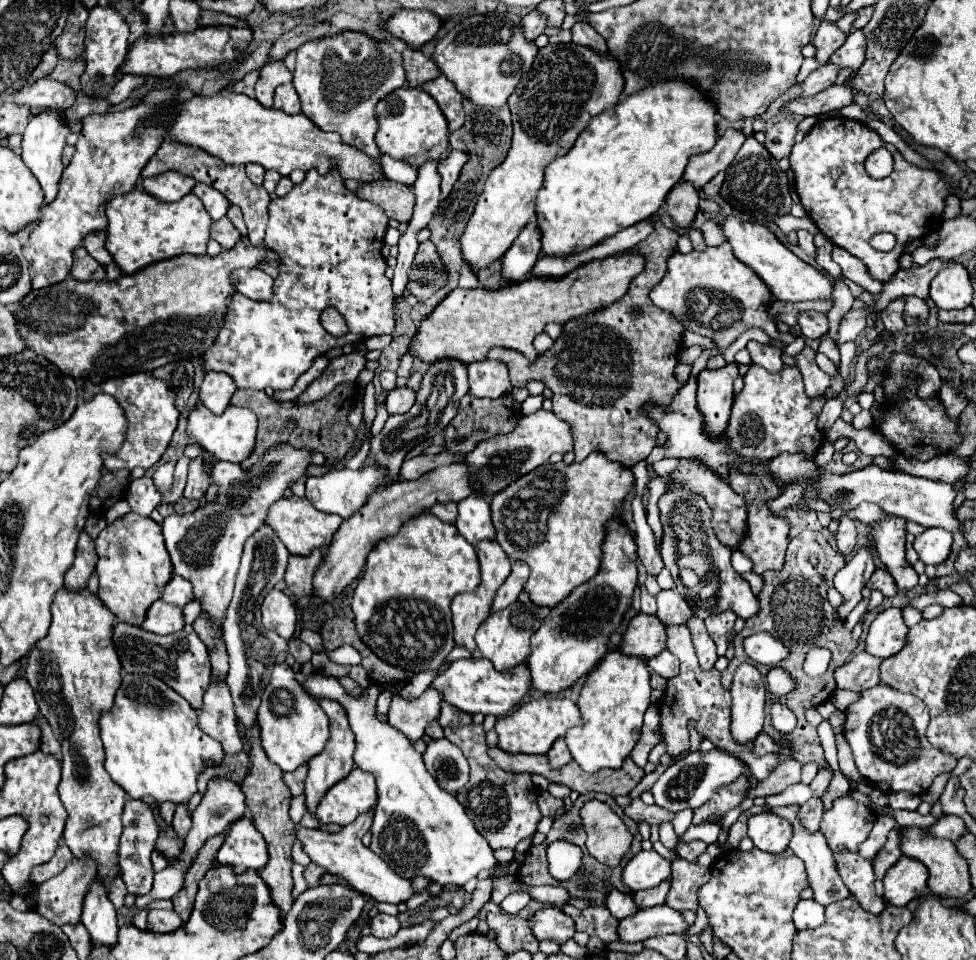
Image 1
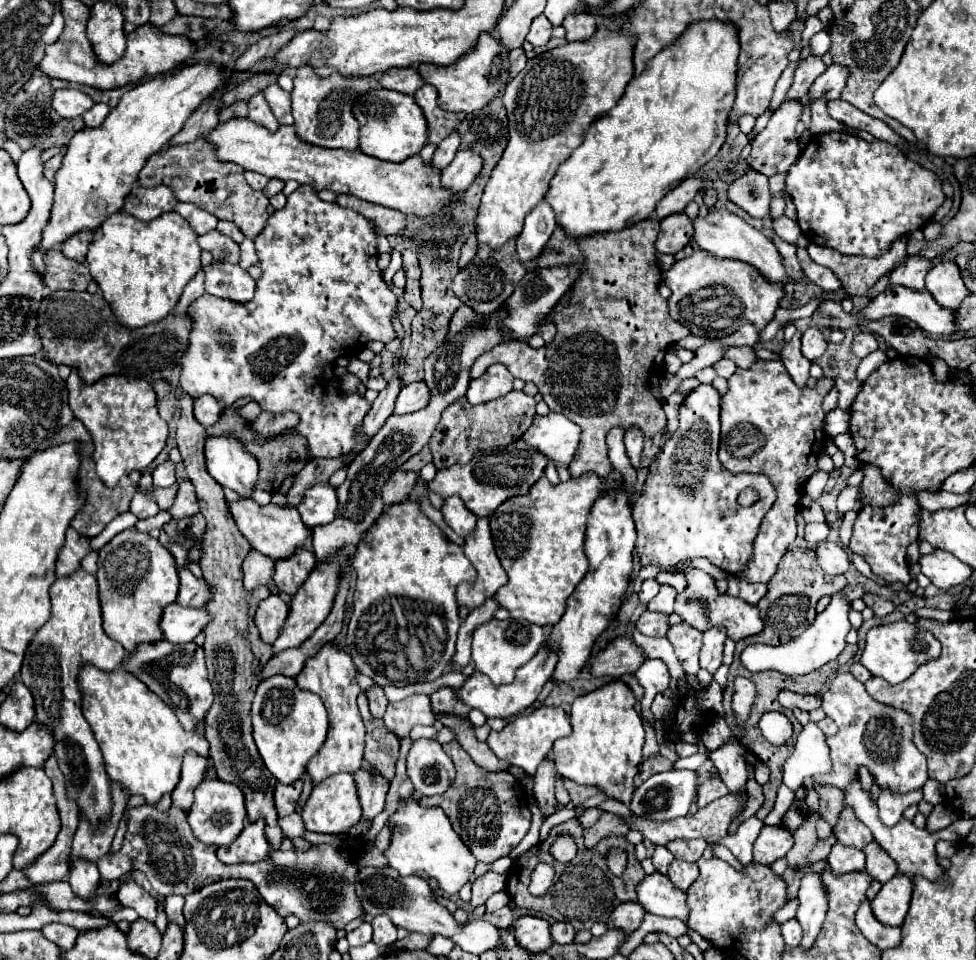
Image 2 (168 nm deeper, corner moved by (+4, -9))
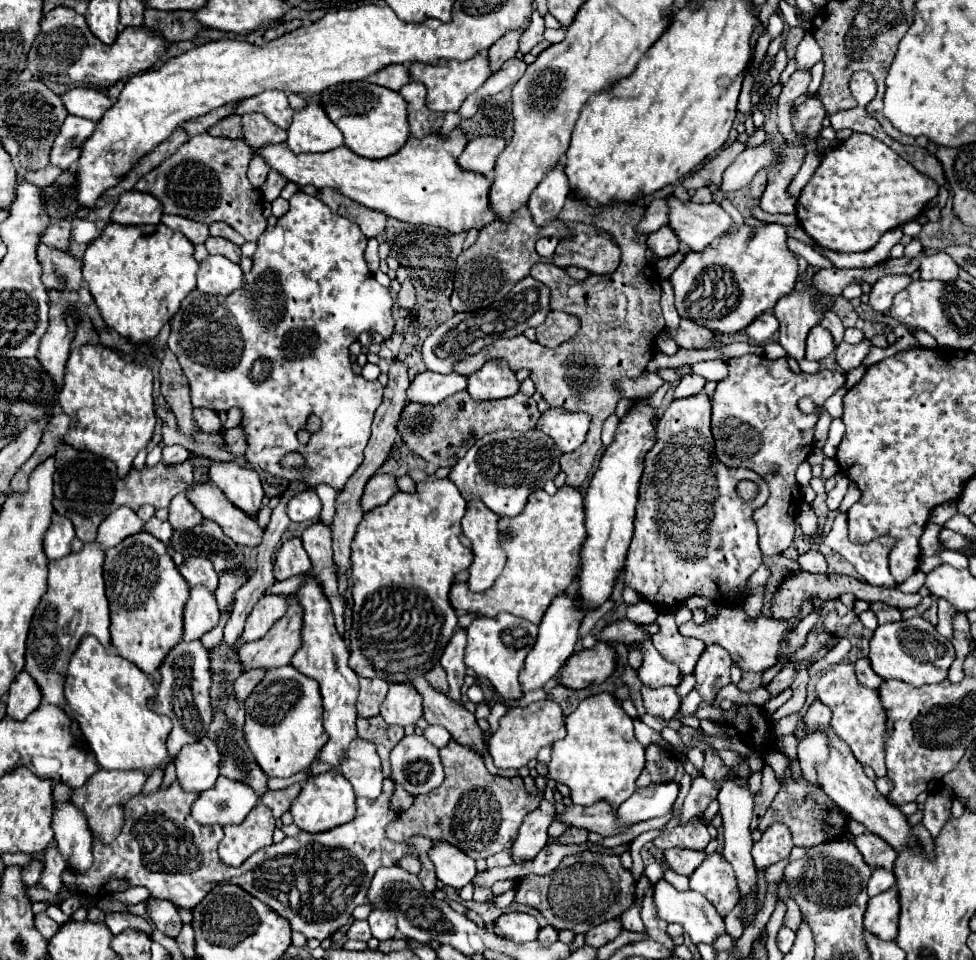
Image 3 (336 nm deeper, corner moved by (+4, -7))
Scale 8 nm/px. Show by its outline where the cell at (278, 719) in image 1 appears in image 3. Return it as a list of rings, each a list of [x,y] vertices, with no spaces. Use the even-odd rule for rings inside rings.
[[[294,666],[268,670],[244,706],[244,740],[266,776],[294,776],[296,772],[308,768],[328,742],[328,734],[324,732],[320,720],[322,696],[318,682],[300,674]]]

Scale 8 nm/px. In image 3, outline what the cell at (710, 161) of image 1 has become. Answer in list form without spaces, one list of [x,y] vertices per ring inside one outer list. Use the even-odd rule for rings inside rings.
[[[652,200],[650,206],[644,210],[644,216],[640,224],[636,226],[636,232],[640,234],[652,234],[658,228],[662,228],[668,222],[668,206],[664,200]]]

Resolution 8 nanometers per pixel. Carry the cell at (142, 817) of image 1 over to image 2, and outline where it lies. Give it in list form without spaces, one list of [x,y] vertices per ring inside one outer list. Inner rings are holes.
[[[132,880],[122,882],[118,892],[116,892],[116,898],[122,906],[134,908],[140,918],[146,918],[146,920],[154,922],[154,918],[156,918],[156,900],[144,888],[140,888],[136,882],[132,882]]]

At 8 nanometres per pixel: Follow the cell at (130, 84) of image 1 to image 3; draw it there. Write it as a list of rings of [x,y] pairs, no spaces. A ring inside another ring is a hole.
[[[68,116],[64,124],[60,126],[60,132],[52,144],[50,152],[50,164],[66,170],[72,162],[80,158],[80,148],[82,144],[92,136],[96,124],[88,122],[84,118]]]

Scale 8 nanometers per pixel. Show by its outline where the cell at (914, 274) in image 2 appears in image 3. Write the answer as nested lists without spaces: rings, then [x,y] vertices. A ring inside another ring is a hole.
[[[884,276],[880,278],[874,286],[872,286],[872,292],[870,292],[870,300],[868,304],[878,310],[878,312],[884,312],[892,306],[892,298],[910,284],[910,276]]]

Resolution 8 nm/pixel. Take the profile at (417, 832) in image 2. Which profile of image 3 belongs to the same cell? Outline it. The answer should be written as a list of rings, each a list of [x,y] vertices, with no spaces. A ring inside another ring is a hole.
[[[434,842],[432,852],[428,852],[428,854],[436,866],[438,880],[442,880],[446,886],[460,890],[466,884],[472,884],[474,876],[478,874],[474,860],[468,858],[458,848],[454,848],[452,844]]]

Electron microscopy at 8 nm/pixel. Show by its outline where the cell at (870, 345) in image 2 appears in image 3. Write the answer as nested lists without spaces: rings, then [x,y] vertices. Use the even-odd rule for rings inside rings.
[[[864,340],[864,342],[856,344],[856,346],[846,344],[846,342],[842,342],[838,346],[838,350],[836,350],[836,362],[844,370],[844,374],[848,374],[850,370],[854,370],[854,368],[858,368],[862,364],[862,360],[868,354],[870,346],[872,346],[870,340]]]

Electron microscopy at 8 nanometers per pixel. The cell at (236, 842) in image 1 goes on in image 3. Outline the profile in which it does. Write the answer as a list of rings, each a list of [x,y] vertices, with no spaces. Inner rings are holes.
[[[258,804],[242,824],[224,826],[224,838],[220,840],[218,854],[224,864],[240,866],[256,850],[272,844],[274,818],[268,806]]]

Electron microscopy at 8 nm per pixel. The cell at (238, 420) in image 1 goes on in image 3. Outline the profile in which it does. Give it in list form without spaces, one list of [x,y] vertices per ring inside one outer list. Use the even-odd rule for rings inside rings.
[[[212,462],[208,476],[236,508],[250,516],[258,514],[264,490],[254,470],[244,470],[234,462]]]

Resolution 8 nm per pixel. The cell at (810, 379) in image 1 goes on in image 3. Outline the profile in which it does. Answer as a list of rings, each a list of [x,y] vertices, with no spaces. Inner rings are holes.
[[[808,266],[806,272],[800,276],[802,282],[804,282],[804,288],[802,290],[792,290],[790,294],[782,296],[774,308],[774,314],[776,318],[780,320],[780,344],[782,348],[796,360],[802,360],[804,358],[804,350],[806,350],[806,336],[810,332],[812,326],[816,326],[822,318],[824,318],[824,312],[832,310],[834,306],[834,296],[830,294],[824,294],[820,292],[816,286],[812,286],[812,278],[814,274],[818,272],[820,268],[812,268]]]

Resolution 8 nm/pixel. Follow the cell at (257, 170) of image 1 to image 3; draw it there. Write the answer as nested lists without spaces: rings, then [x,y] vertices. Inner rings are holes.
[[[254,156],[252,162],[250,162],[250,168],[248,168],[248,180],[250,180],[250,184],[254,188],[260,188],[266,182],[268,172],[270,172],[270,166],[260,156]]]

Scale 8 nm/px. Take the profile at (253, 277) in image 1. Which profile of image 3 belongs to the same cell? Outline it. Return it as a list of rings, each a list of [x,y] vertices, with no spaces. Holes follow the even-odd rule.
[[[208,256],[206,260],[202,260],[196,276],[200,292],[220,294],[220,296],[226,296],[228,292],[240,288],[242,278],[244,274],[240,266],[224,256]]]

